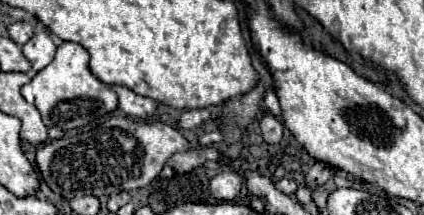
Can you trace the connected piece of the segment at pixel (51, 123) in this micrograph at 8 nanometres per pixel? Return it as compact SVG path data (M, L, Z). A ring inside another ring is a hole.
M63 42L49 66L35 74L35 78L21 88L27 102L33 102L43 116L47 128L71 130L93 122L99 114L105 116L117 108L117 94L95 78L89 70L89 54L75 42Z

